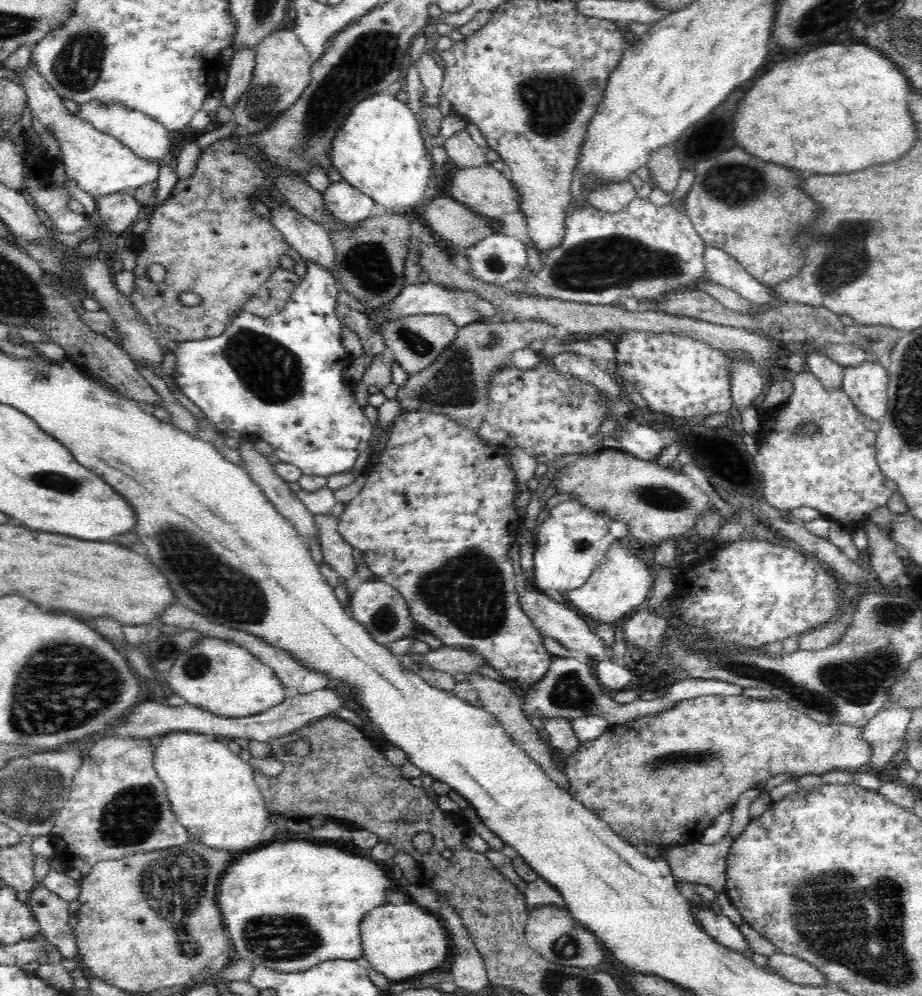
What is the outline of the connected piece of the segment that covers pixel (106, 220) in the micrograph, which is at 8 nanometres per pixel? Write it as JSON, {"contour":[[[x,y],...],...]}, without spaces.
{"contour":[[[127,193],[108,194],[91,203],[98,208],[98,216],[112,234],[129,235],[131,227],[147,208]]]}

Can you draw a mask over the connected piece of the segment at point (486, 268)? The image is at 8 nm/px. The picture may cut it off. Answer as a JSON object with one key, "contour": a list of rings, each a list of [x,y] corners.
{"contour":[[[493,232],[465,250],[470,273],[486,283],[505,286],[528,268],[528,247],[515,236]]]}

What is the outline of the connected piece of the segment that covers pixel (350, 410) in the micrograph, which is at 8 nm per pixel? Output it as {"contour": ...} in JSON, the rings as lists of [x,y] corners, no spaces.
{"contour":[[[306,260],[307,273],[301,278],[301,283],[294,289],[293,296],[285,304],[280,312],[272,316],[254,316],[247,310],[238,310],[232,314],[232,322],[220,336],[208,337],[202,340],[180,341],[180,344],[173,346],[172,351],[176,353],[176,368],[174,368],[173,380],[178,384],[181,391],[200,408],[206,418],[214,424],[223,435],[232,436],[236,440],[268,442],[273,449],[272,454],[278,457],[279,462],[292,463],[308,476],[330,476],[350,472],[358,460],[358,456],[368,448],[370,436],[372,436],[373,424],[368,420],[363,408],[358,405],[352,385],[346,383],[344,370],[348,368],[348,362],[353,356],[346,352],[342,345],[340,335],[341,322],[336,315],[337,295],[336,279],[328,271],[320,268],[315,262]]]}

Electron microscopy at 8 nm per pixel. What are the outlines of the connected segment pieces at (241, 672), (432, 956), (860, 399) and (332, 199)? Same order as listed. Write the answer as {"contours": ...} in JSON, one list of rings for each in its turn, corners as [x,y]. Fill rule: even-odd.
{"contours":[[[[207,637],[177,656],[168,672],[168,686],[186,702],[218,716],[254,716],[284,700],[285,686],[276,673],[250,651],[231,641]]],[[[384,903],[364,914],[360,923],[363,958],[390,980],[412,980],[449,965],[452,943],[444,921],[418,904]]],[[[880,359],[844,368],[844,392],[864,416],[879,421],[887,411],[889,374]]],[[[344,179],[329,184],[323,192],[324,207],[336,221],[356,224],[370,218],[375,202]]]]}

